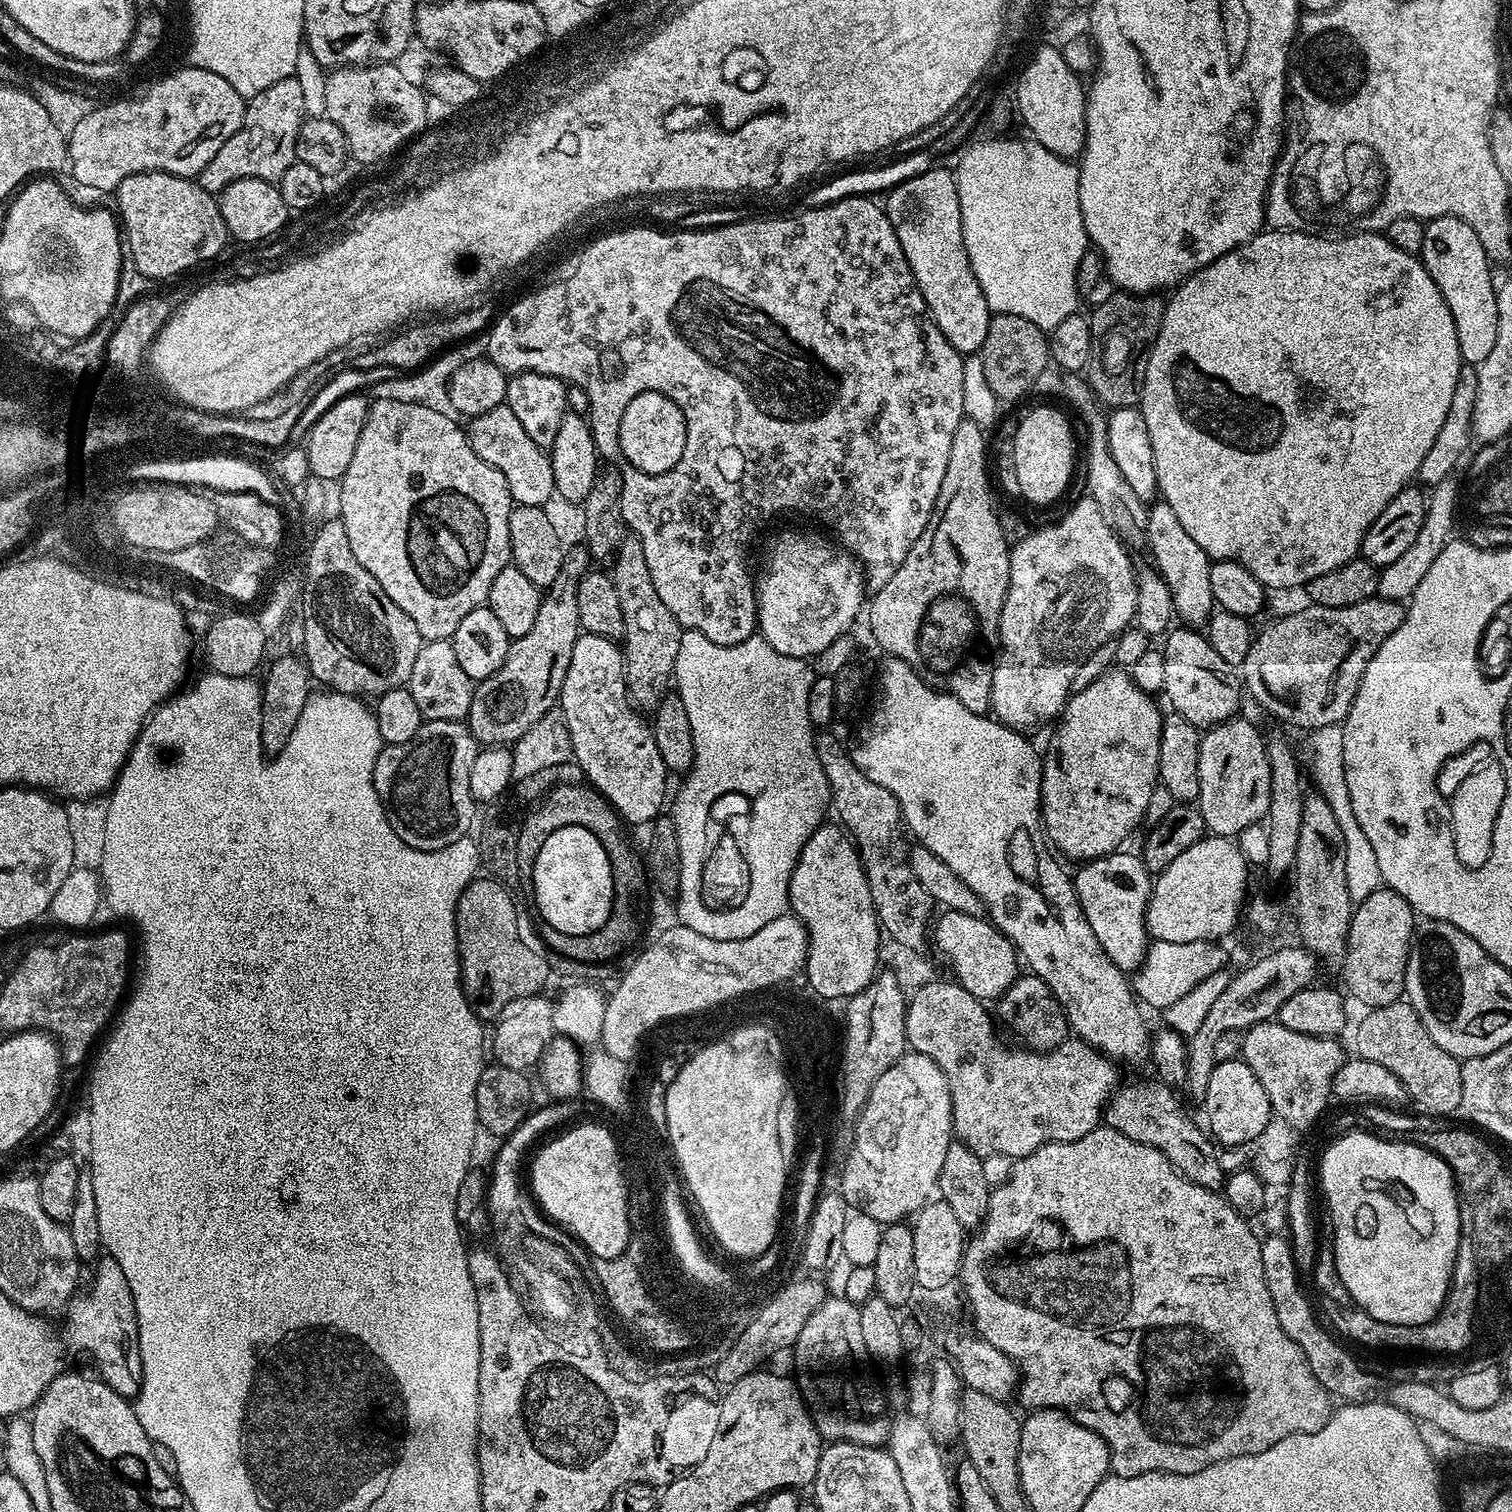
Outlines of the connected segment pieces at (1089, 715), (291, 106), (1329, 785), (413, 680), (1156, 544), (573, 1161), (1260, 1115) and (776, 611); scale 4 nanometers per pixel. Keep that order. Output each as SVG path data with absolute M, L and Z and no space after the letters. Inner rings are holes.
M1124 670L1103 672L1090 686L1069 695L1068 703L1051 729L1052 737L1048 740L1048 749L1043 749L1040 766L1042 827L1051 847L1061 857L1091 862L1100 856L1109 856L1123 845L1120 843L1147 814L1152 795L1158 792L1158 742L1164 721L1162 711L1152 700L1155 699L1143 692Z
M295 76L282 78L282 82L274 82L274 86L266 86L247 101L244 110L244 124L226 142L222 142L222 150L204 164L198 177L198 183L213 194L219 194L230 182L238 182L242 178L262 178L278 182L286 170L295 164L296 143L300 127L304 125L306 113L305 99L302 98L302 86L298 86Z
M1343 723L1331 724L1330 726L1322 726L1321 728L1311 729L1310 735L1312 736L1308 740L1308 768L1306 764L1306 772L1312 775L1312 784L1315 791L1322 798L1326 798L1326 802L1330 802L1330 810L1334 810L1334 818L1338 818L1338 826L1342 826L1342 838L1346 838L1346 890L1350 890L1350 898L1354 902L1359 902L1370 898L1370 894L1374 894L1382 886L1382 881L1380 878L1380 871L1378 870L1378 857L1374 854L1374 846L1370 846L1370 842L1366 839L1366 834L1362 830L1362 826L1358 826L1358 818L1354 818L1354 806L1350 806L1350 790L1346 790L1346 766L1342 762L1342 734L1344 733Z
M430 640L421 643L418 659L414 661L414 670L410 670L407 685L410 694L414 694L414 703L422 710L425 721L459 720L463 721L470 710L470 702L476 693L476 684L462 670L454 654L451 640Z
M1156 502L1147 509L1147 520L1143 524L1143 531L1148 534L1148 548L1152 551L1151 563L1166 582L1166 586L1172 595L1172 606L1177 617L1180 616L1185 625L1200 626L1212 616L1214 601L1210 594L1210 566L1213 561L1186 534L1182 522L1174 514L1174 509L1163 502Z
M579 1124L550 1141L533 1158L530 1192L544 1216L567 1229L593 1257L618 1258L628 1251L624 1245L624 1215L615 1211L619 1204L624 1204L624 1188L620 1188L620 1172L616 1172L618 1142L616 1146L615 1138L596 1124ZM564 1208L588 1209L564 1212Z
M1241 1058L1221 1060L1216 1063L1210 1074L1210 1082L1206 1085L1206 1098L1202 1101L1202 1108L1204 1108L1205 1118L1208 1119L1207 1131L1220 1146L1223 1144L1251 1145L1259 1138L1274 1115L1271 1100L1267 1097L1262 1083Z
M784 532L768 548L764 569L755 577L756 622L759 635L764 637L778 654L815 658L840 635L850 632L856 615L866 604L864 573L857 561L839 547L831 548L804 532Z

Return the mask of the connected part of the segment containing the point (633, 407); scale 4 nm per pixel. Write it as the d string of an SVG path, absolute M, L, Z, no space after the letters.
M643 391L627 403L619 422L620 452L625 463L643 473L668 473L681 461L686 446L686 422L678 404L658 391Z

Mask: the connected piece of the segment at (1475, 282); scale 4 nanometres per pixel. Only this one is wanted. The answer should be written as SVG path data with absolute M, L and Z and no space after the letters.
M1440 216L1425 223L1424 241L1418 255L1438 290L1442 290L1446 306L1450 306L1450 318L1454 318L1454 330L1458 330L1461 361L1481 364L1498 338L1498 302L1494 280L1492 284L1493 265L1486 250L1482 250L1482 242L1478 242L1478 234L1458 218Z

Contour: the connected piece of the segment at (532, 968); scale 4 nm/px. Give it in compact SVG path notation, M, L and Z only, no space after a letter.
M478 876L459 896L456 907L460 981L467 1000L482 1022L499 1019L510 1002L539 995L549 976L547 958L522 938L516 902L504 886L493 883L489 876Z

